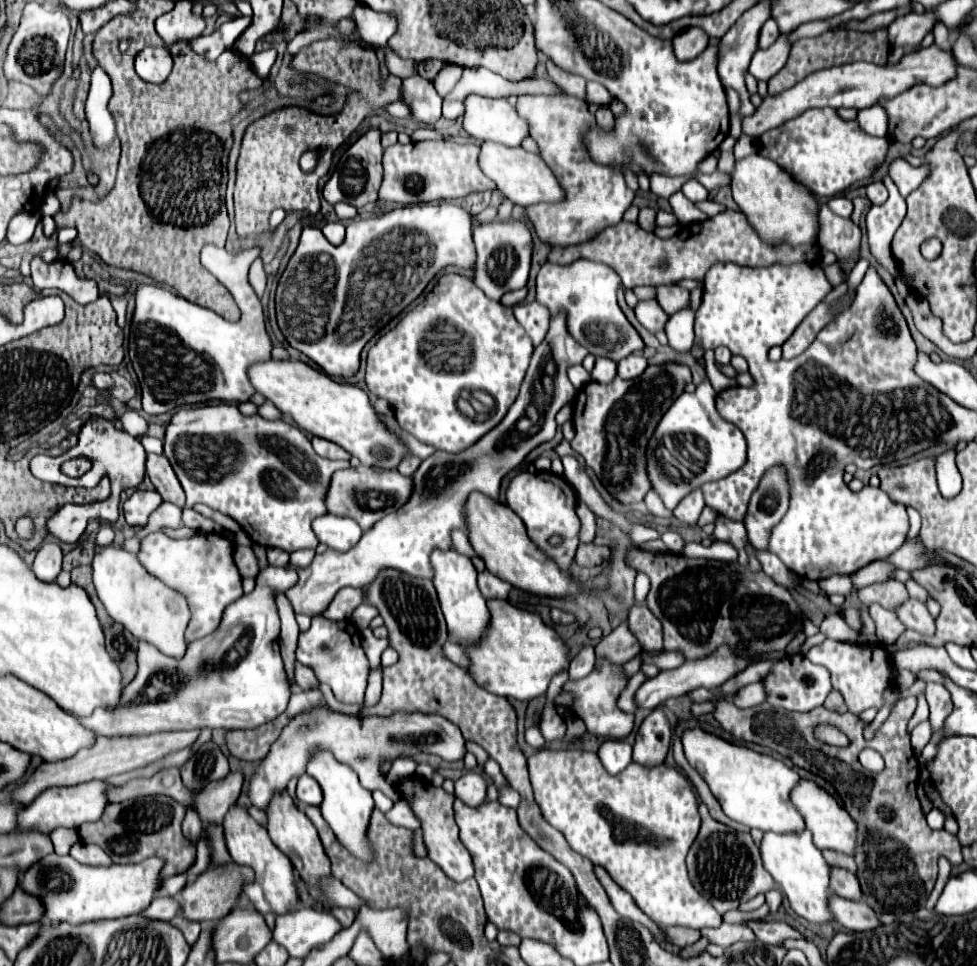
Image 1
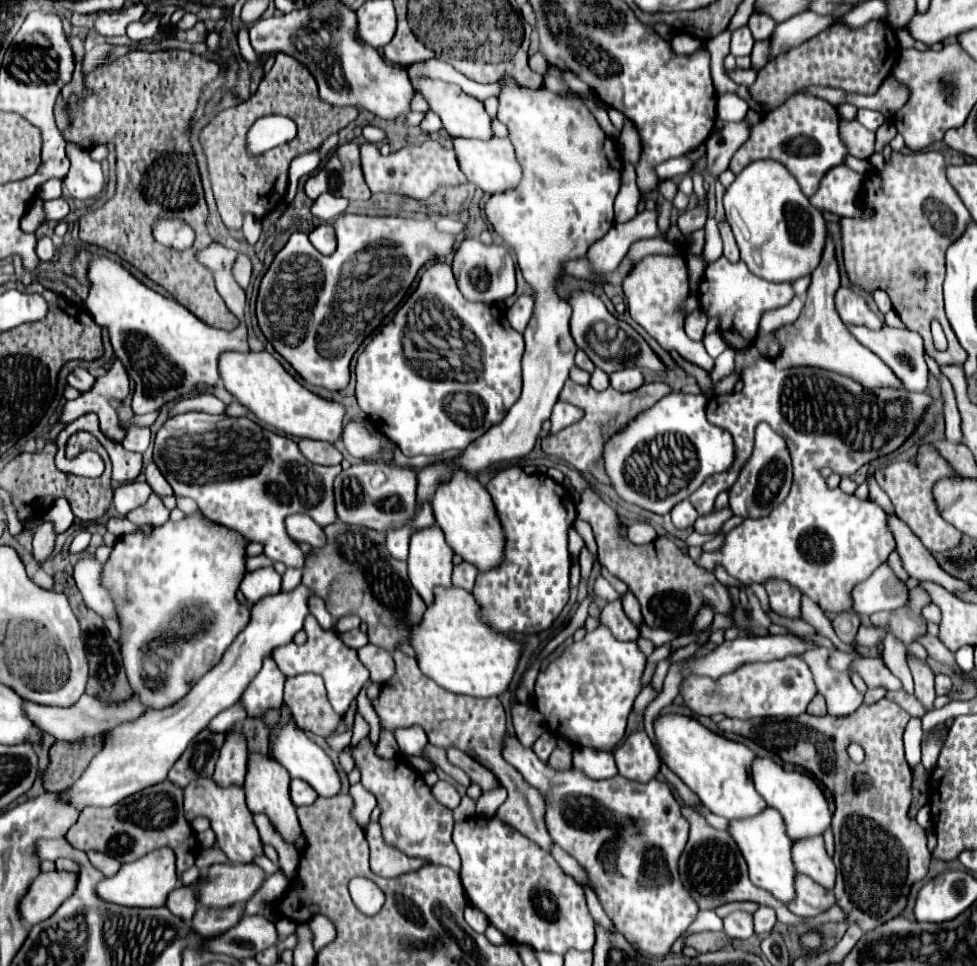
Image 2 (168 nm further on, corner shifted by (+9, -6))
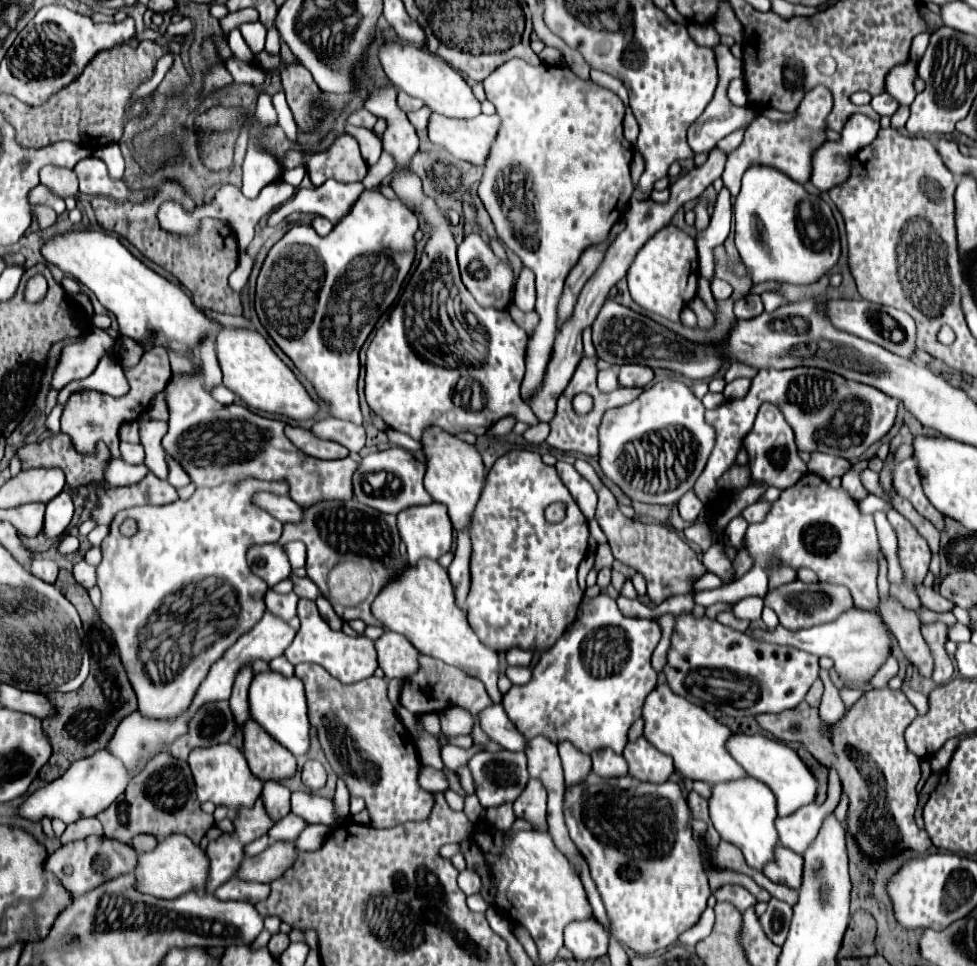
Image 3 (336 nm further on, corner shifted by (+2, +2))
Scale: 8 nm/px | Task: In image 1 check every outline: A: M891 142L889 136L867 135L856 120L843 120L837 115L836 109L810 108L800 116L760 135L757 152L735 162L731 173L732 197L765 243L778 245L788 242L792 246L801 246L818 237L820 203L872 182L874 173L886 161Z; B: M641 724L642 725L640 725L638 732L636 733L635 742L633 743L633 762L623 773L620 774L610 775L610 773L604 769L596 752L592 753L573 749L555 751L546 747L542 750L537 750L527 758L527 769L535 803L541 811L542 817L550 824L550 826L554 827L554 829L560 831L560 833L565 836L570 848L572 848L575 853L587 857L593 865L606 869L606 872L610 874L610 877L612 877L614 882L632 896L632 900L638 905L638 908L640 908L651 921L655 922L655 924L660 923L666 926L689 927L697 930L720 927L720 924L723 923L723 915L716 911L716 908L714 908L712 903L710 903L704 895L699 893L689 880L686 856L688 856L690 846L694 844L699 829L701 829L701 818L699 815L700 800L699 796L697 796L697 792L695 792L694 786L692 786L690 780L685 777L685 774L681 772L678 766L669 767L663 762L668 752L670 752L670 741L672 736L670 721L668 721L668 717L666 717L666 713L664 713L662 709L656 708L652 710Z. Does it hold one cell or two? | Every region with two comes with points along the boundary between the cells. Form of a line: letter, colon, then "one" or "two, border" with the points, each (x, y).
A: two, border (756, 152), (773, 160), (796, 181), (807, 188), (820, 202)
B: two, border (633, 762), (640, 762), (646, 765), (663, 763)

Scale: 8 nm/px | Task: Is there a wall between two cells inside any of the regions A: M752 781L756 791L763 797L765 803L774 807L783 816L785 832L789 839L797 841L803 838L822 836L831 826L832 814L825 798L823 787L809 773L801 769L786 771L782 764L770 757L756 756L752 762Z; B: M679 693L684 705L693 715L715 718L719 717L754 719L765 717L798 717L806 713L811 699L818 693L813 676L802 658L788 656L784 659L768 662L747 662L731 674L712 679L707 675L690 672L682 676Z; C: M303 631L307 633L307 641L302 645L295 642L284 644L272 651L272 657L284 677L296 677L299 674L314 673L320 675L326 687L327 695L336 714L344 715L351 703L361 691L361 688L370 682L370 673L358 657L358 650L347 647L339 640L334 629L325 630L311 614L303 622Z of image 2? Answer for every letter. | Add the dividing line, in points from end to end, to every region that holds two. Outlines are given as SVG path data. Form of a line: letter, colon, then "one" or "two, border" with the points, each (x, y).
A: one
B: one
C: one

